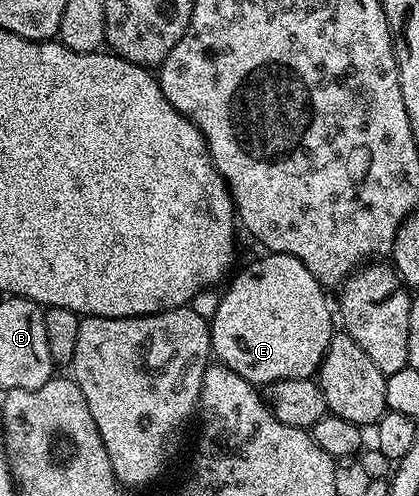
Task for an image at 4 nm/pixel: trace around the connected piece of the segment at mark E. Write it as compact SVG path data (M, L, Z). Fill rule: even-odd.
M269 252L253 260L237 277L228 281L229 289L221 296L213 316L209 320L212 355L225 364L235 374L254 386L264 386L271 382L316 377L327 346L333 340L335 312L329 309L329 300L325 297L326 289L317 281L315 274L286 252Z

